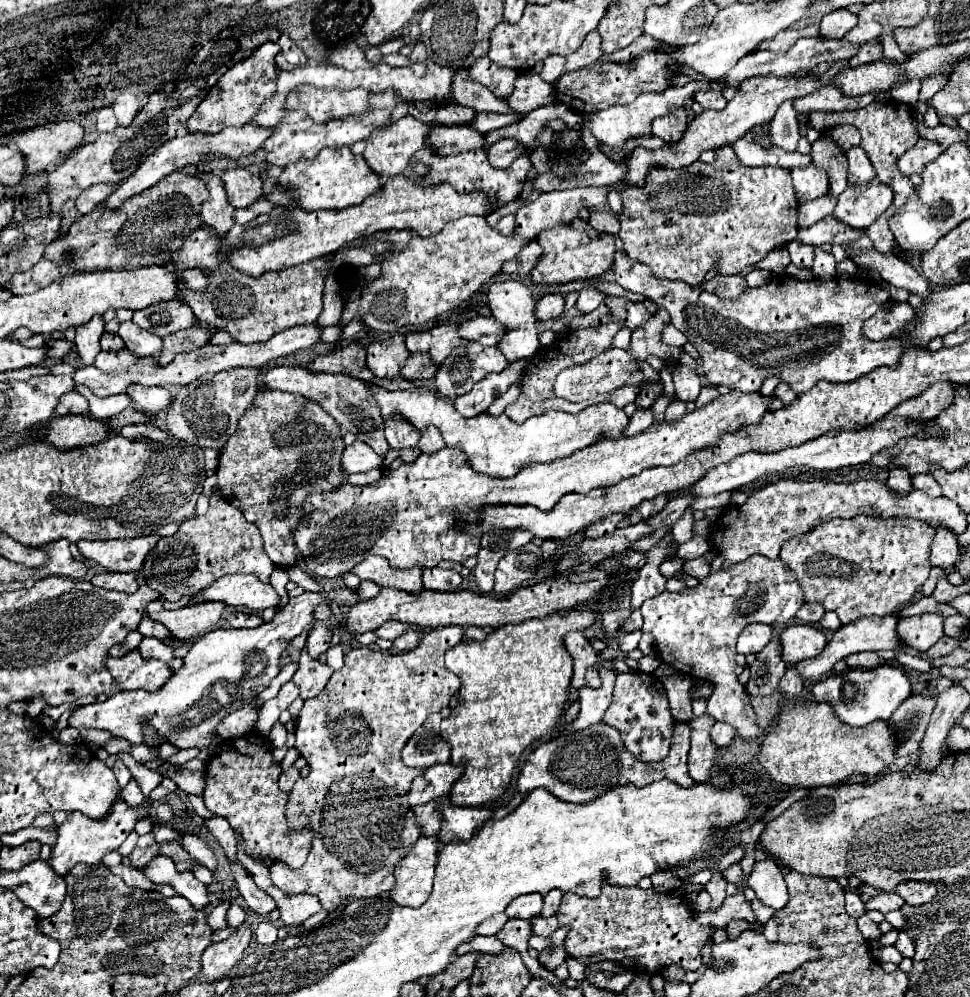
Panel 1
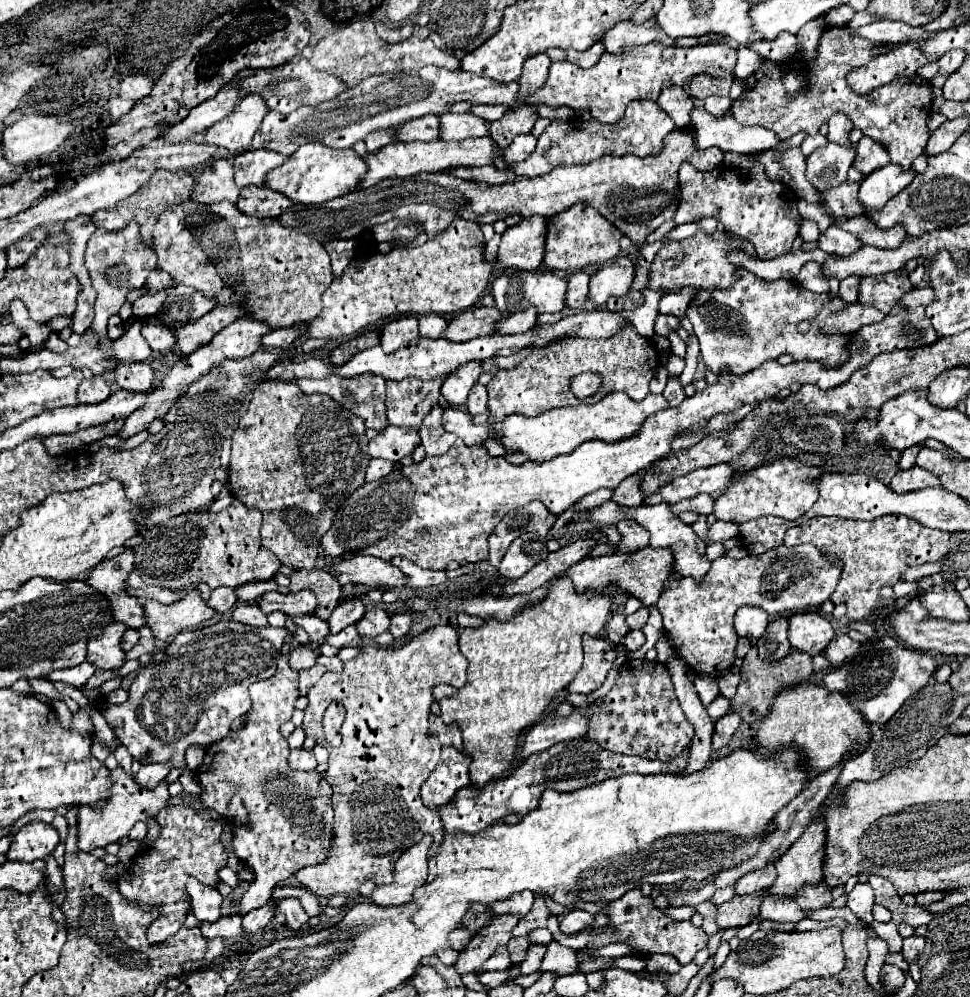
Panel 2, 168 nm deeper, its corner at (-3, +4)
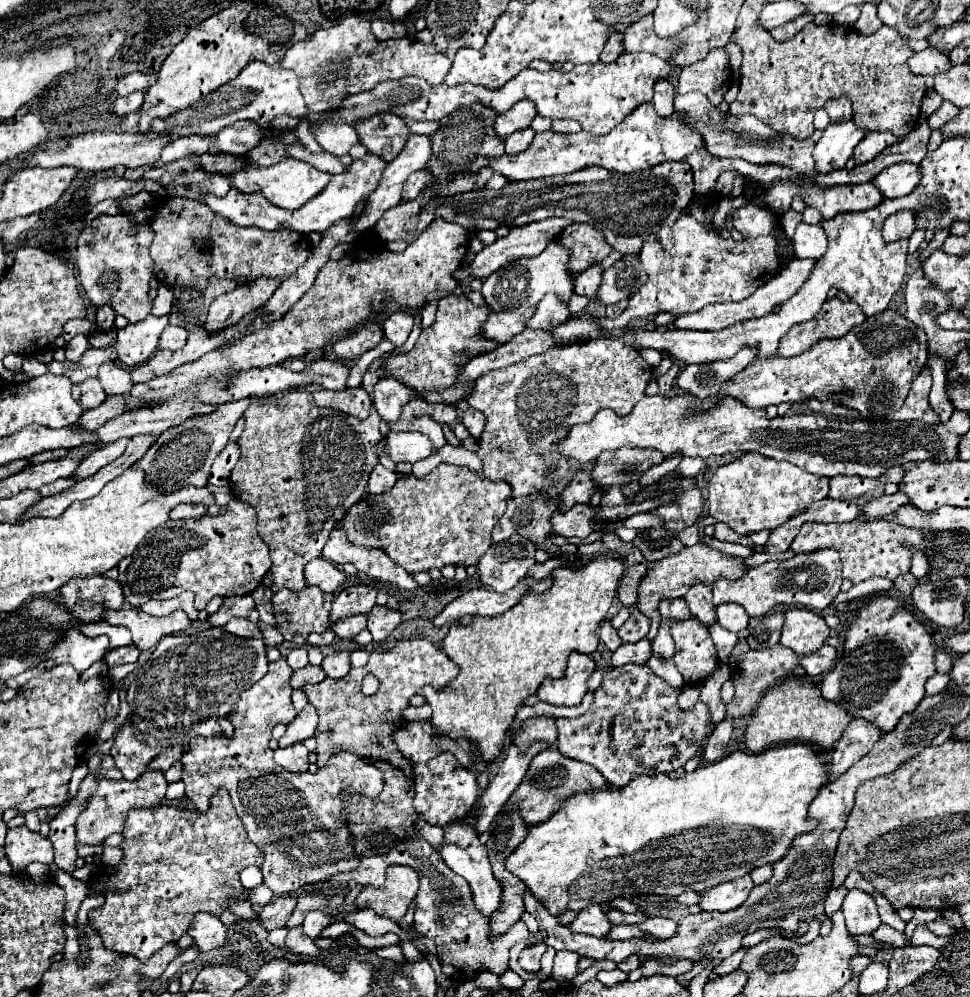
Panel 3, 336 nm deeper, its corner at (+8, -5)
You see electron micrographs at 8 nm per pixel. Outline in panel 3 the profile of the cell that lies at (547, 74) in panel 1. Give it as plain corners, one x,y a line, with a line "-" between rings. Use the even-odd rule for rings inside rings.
612,34
610,36
610,40
608,40
608,44
606,44
606,48
604,48
604,52
602,52
602,62
612,62
612,60
616,60
622,52
624,52
624,46
622,46
622,34

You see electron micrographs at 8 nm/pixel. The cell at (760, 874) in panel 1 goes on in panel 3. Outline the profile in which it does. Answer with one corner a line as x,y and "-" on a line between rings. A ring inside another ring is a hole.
742,876
724,884
716,884
700,894
700,908
706,912
730,912
746,902
754,882
750,876

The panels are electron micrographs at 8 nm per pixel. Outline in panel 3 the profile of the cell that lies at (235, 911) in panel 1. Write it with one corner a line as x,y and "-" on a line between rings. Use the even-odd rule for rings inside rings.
286,658
270,662
266,676
242,692
240,700
234,704
228,716
234,734
230,738
194,736
182,756
182,782
196,810
206,812
218,788
230,792
236,814
248,832
248,840
258,842
264,850
264,884
276,896
326,882
338,872
356,868
360,856
356,856
352,834
342,814
344,802
340,800
340,792
344,788
346,794
376,798
384,788
380,770
348,752
334,754
316,774
290,774
274,764
270,748
272,728
276,724
290,724
296,718
296,708
290,700
290,676
292,668

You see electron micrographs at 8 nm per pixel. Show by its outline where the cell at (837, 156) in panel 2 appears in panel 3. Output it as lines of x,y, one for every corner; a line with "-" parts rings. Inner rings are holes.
842,120
840,124
830,124
814,148
816,172
824,174
836,168
844,168
856,144
866,134
868,130
860,128
854,120

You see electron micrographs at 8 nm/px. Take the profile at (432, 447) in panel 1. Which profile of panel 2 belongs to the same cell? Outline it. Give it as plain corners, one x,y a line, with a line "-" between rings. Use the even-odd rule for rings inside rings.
433,405
431,413
423,419
423,425
419,429
421,445
425,447
427,455
443,455
457,439
455,435
445,431
445,427
441,423
441,413
443,413
443,407

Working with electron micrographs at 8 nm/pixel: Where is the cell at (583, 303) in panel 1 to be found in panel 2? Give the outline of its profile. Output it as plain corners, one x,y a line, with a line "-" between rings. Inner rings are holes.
629,257
615,259
613,263
603,265
591,277
589,299
597,307
603,307
609,297
613,297
613,295
625,295
629,291
629,287
631,287
633,277
635,277
633,259
629,259

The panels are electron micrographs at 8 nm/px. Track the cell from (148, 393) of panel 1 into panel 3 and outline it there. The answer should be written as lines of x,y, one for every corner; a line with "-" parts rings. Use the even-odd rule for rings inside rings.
106,362
100,366
98,378
106,390
108,396
120,396
120,394
128,394
132,390
132,380
130,374
126,372
126,368
114,364
114,362

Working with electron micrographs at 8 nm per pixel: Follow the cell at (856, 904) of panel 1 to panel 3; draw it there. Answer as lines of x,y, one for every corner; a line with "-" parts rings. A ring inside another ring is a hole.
850,890
848,896
844,898
842,912
846,918
848,932
852,936
860,934
872,934
882,922
876,912
876,902
870,894
862,890

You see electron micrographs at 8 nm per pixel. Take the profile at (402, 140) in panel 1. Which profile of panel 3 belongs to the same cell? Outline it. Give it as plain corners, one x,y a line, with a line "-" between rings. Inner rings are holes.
324,122
316,134
314,134
316,142
322,146
322,150
334,154
334,156
344,156
350,152
352,146
356,146
360,140
358,140
358,134
356,130
352,130
350,124
344,124
344,122

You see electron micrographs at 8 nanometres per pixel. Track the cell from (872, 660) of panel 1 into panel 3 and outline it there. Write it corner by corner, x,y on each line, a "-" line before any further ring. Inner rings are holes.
824,644
820,650
812,652
812,656
798,656
800,666
806,670
808,676
812,678
822,678
826,672
830,672
836,664
836,648

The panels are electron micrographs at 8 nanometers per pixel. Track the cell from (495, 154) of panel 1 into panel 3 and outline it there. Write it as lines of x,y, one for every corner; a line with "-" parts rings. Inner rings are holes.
520,100
520,104
512,106
512,110
504,112
504,116
496,118
496,134
500,138
506,138
508,134
528,128
536,116
536,106
532,100

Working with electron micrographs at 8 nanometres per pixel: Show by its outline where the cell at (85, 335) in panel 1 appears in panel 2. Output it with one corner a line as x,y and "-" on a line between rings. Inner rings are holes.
131,221
123,231
97,229
91,235
91,239
87,243
87,251
85,251
85,267
91,275
93,289
97,291
97,299
93,305
93,321
89,327
97,339
103,339
107,335
109,317
119,313
121,305
125,303
125,295
131,289
137,289
145,283
151,269
157,267
155,263
157,263
155,251
141,243
139,225
135,221

